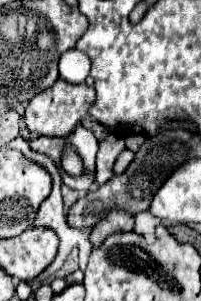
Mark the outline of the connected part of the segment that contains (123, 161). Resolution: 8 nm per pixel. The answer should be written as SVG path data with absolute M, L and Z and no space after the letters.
M125 148L125 150L119 154L117 162L115 162L115 174L123 174L123 172L125 172L125 168L131 164L133 156L135 156L135 152L131 152L131 150L127 150L127 148Z

